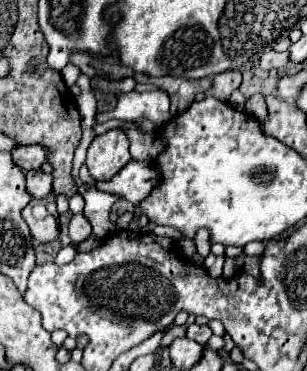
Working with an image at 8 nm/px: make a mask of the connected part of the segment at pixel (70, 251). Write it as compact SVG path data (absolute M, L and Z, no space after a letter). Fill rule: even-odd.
M69 243L69 245L65 245L65 247L59 251L59 255L57 255L55 263L57 263L57 265L65 265L65 263L73 261L73 257L75 257L75 255L77 255L77 247L75 247L73 243Z

